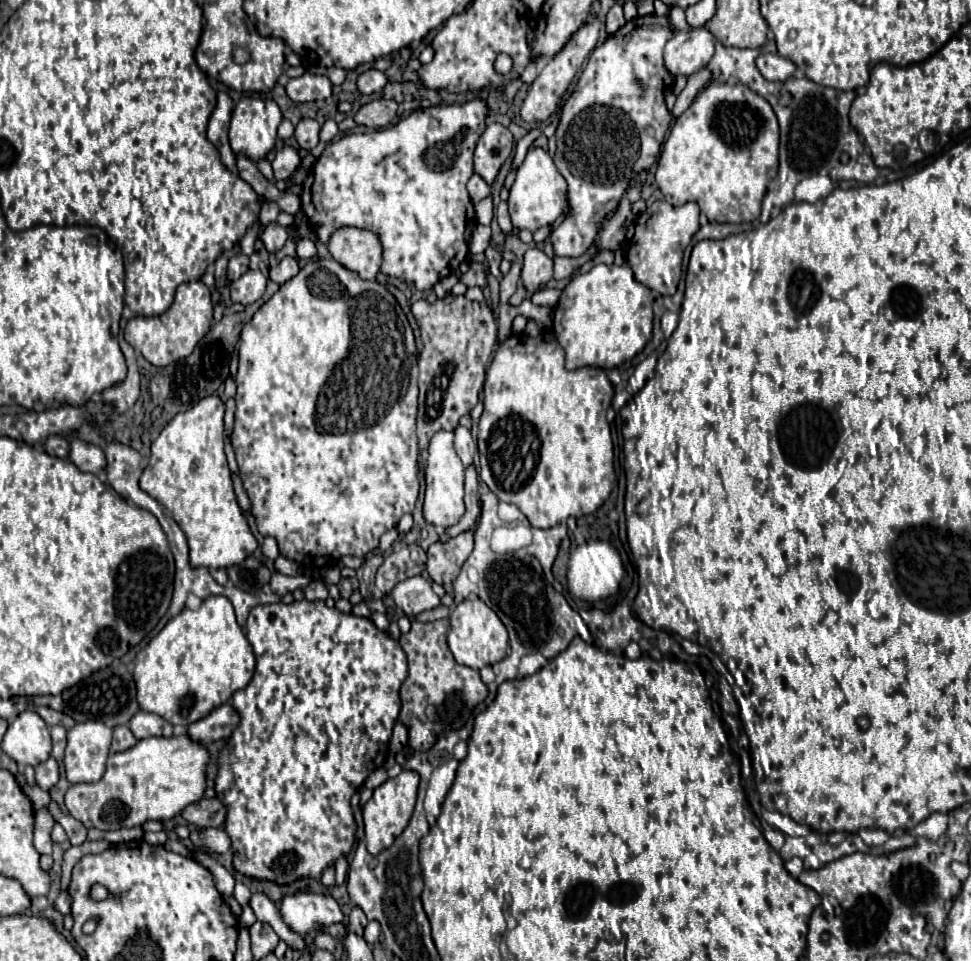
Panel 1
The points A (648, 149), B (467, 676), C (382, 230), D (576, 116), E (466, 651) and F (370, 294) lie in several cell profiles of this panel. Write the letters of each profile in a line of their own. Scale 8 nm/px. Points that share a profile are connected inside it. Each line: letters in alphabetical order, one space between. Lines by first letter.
A D
B
C
E
F

